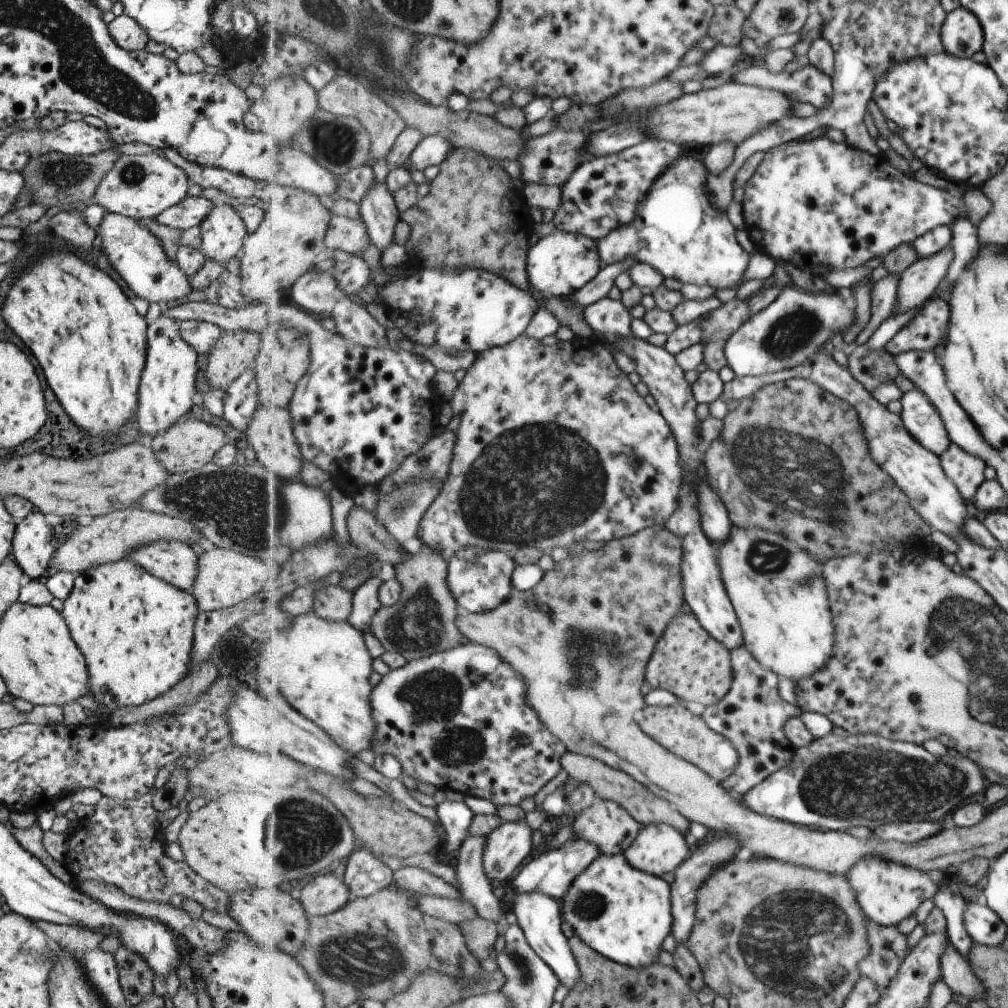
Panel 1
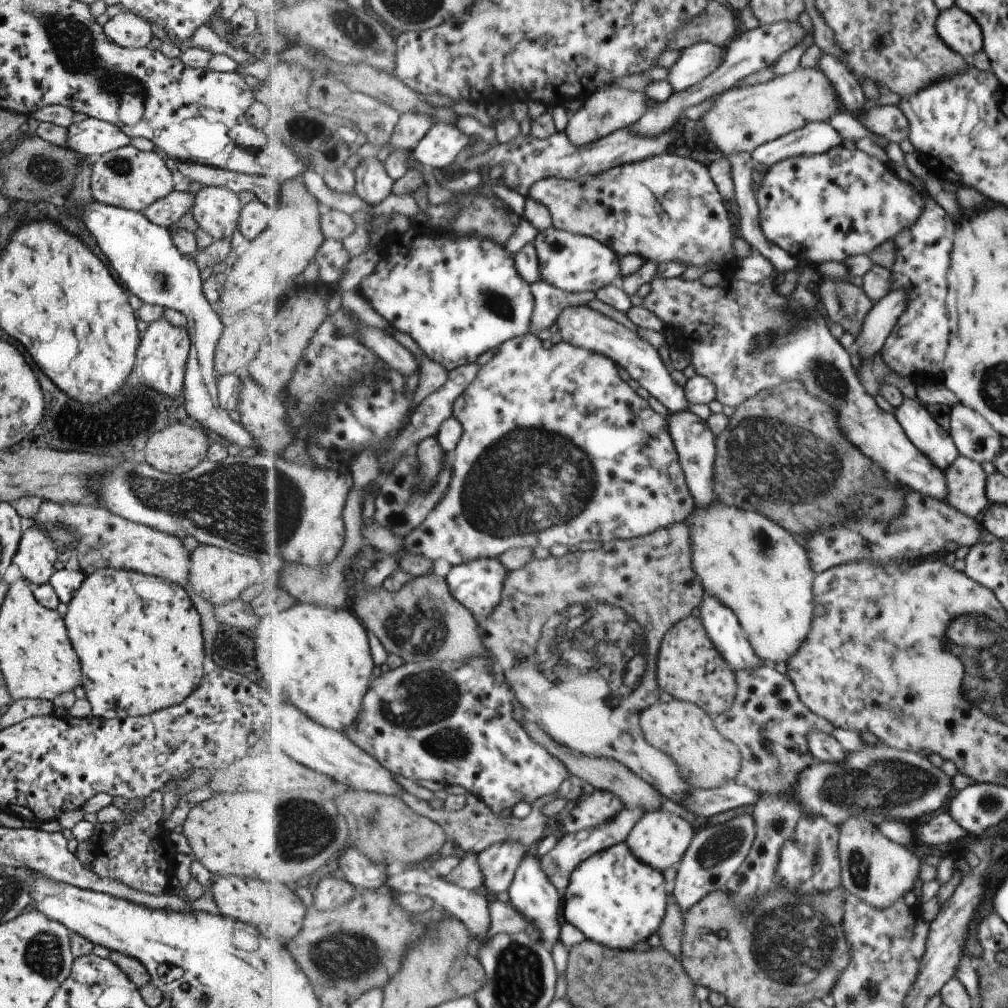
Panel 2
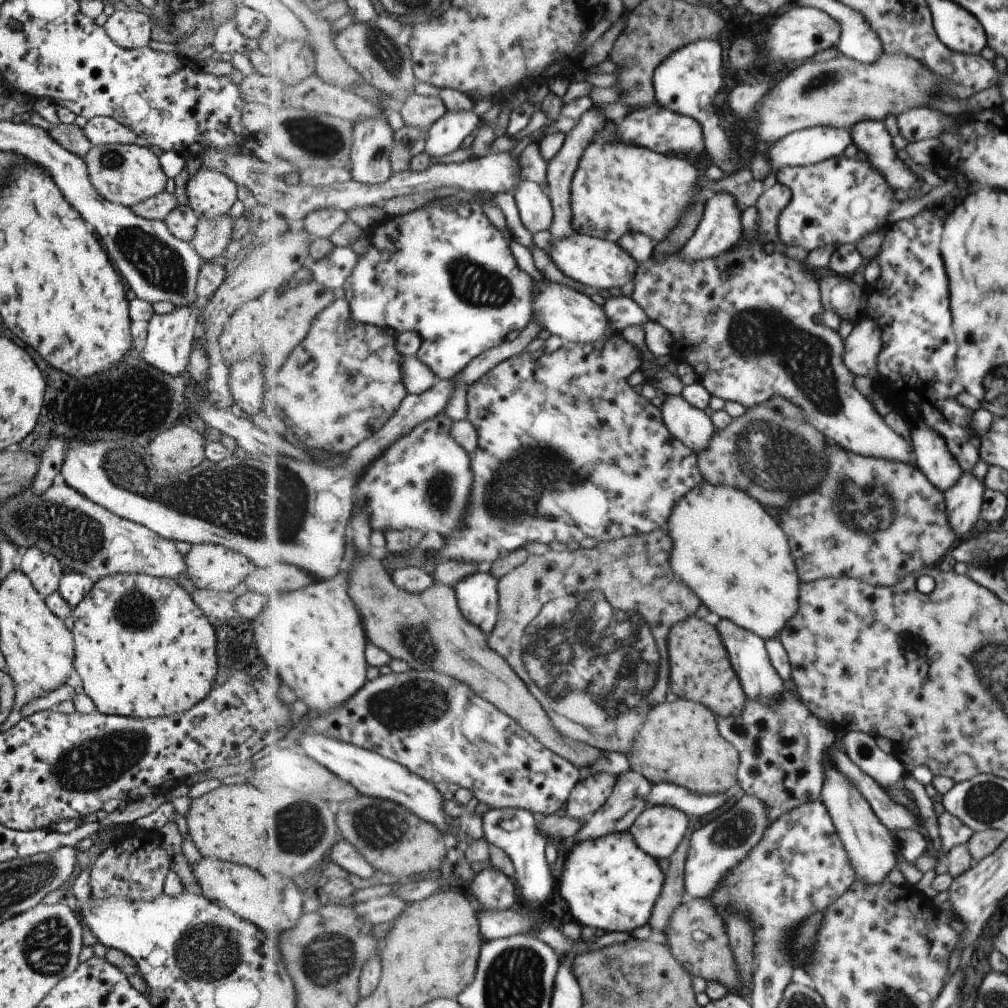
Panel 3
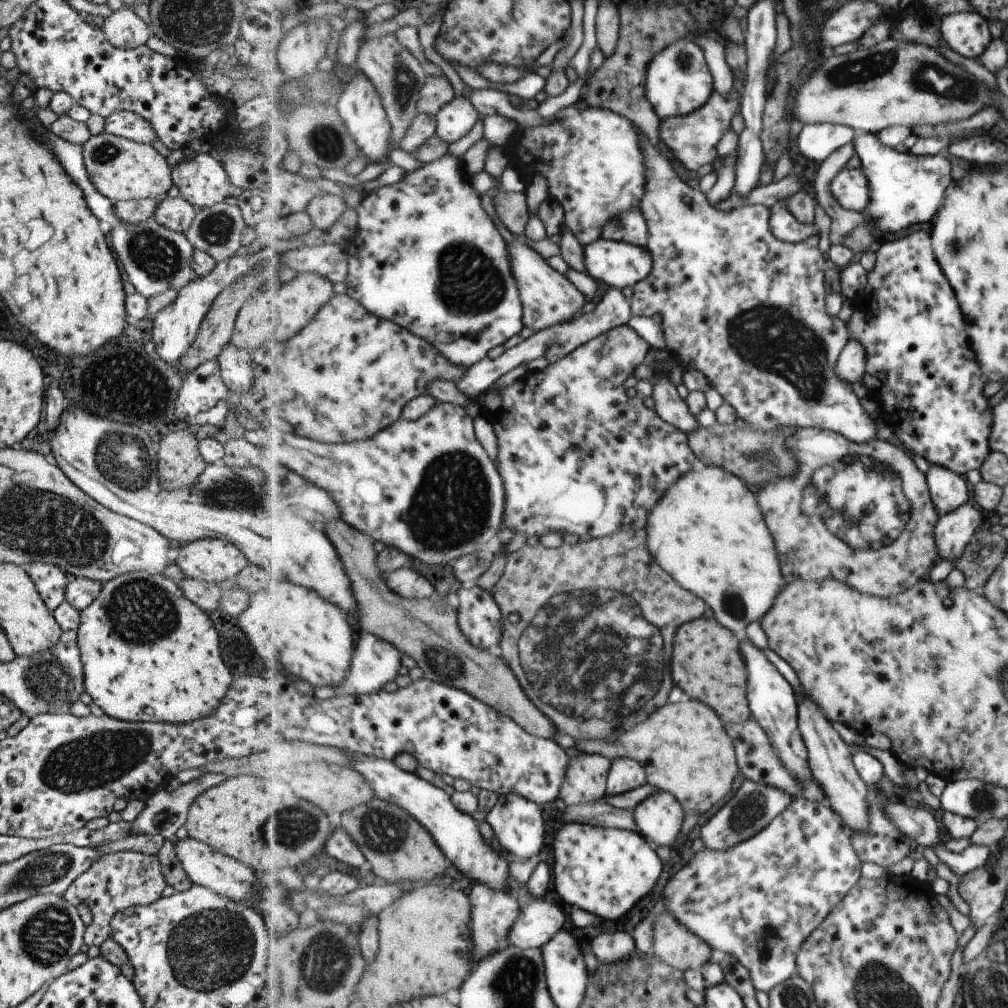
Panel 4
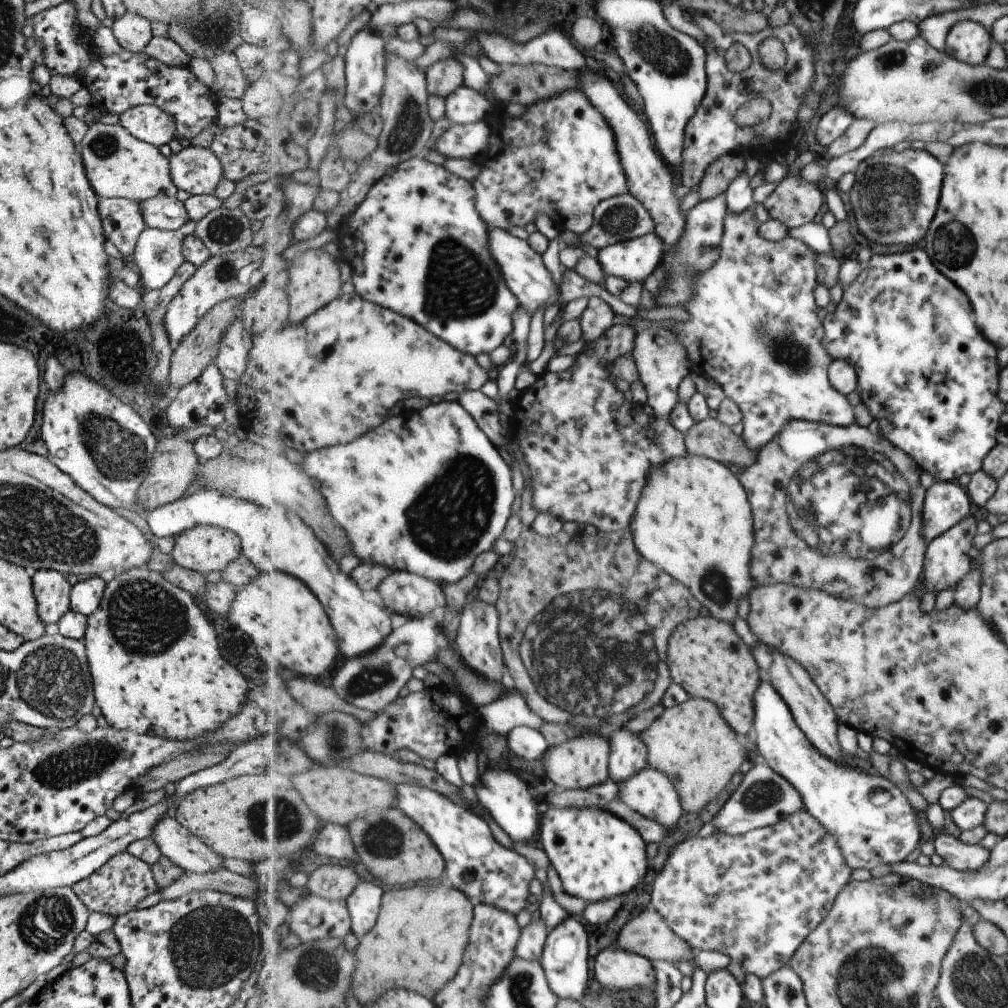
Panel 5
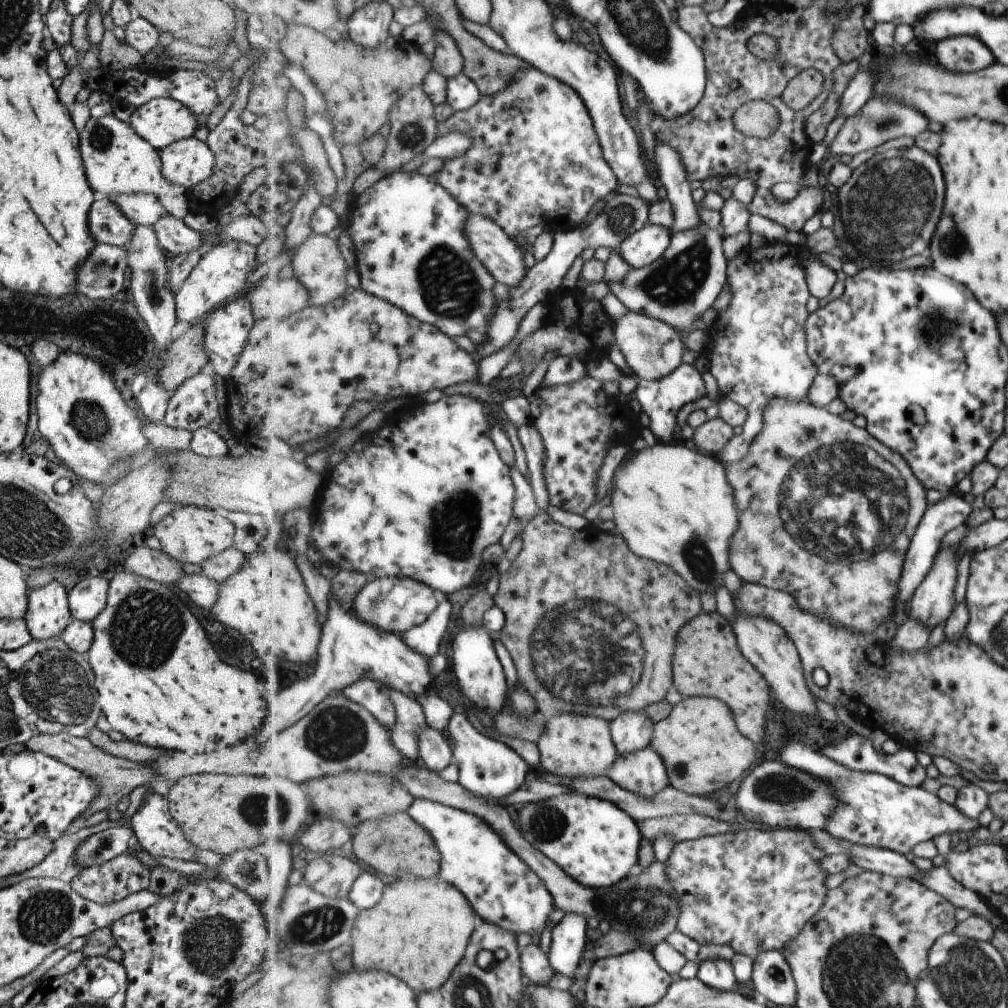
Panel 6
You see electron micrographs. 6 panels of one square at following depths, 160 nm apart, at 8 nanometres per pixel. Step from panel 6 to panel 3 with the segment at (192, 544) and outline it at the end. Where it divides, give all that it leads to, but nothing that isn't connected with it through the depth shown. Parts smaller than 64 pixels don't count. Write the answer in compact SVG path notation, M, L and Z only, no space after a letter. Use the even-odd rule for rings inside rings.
M197 543L184 554L186 574L197 589L229 592L234 586L243 584L244 578L255 568L255 564L237 551L221 545Z

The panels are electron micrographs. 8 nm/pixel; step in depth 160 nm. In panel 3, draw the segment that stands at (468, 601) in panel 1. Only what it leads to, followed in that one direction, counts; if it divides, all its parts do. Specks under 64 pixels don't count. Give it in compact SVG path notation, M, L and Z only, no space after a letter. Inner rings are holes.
M481 567L455 587L463 616L487 636L500 617L499 581L487 567Z

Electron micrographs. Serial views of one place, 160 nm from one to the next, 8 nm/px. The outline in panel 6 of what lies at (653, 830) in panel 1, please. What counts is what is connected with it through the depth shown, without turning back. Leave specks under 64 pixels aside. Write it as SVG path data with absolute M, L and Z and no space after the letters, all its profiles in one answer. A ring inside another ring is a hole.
M652 744L618 755L606 774L619 786L646 797L654 797L670 785L666 762Z

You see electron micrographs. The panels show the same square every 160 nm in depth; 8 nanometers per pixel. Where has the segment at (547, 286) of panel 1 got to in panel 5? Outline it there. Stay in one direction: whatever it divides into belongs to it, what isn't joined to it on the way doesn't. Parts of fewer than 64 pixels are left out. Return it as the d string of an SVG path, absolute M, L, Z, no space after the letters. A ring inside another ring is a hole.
M653 231L601 249L598 259L607 275L643 284L662 266L665 254L666 242Z

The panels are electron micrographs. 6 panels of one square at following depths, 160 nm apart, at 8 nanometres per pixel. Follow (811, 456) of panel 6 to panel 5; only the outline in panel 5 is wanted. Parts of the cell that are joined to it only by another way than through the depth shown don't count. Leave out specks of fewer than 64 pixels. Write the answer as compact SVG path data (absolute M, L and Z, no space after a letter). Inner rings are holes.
M799 419L787 423L767 446L759 450L754 465L745 467L738 475L754 510L756 543L750 571L756 586L791 583L824 590L841 600L854 600L872 609L890 605L911 594L923 580L928 549L922 533L925 529L922 514L928 493L922 483L922 474L922 467L907 451L882 434L871 433L867 427Z

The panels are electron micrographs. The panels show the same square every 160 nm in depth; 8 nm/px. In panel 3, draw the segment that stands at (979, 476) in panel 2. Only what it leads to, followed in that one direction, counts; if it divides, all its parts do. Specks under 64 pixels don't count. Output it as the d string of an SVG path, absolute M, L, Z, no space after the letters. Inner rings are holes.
M962 473L958 482L943 492L949 513L950 529L958 536L967 534L982 510L983 488L970 473Z

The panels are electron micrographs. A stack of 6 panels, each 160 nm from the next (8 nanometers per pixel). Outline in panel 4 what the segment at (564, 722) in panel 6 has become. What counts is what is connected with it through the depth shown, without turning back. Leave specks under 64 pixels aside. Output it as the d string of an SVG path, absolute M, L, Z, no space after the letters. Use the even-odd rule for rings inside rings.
M583 752L570 758L559 796L566 806L597 802L605 798L612 761L603 754Z

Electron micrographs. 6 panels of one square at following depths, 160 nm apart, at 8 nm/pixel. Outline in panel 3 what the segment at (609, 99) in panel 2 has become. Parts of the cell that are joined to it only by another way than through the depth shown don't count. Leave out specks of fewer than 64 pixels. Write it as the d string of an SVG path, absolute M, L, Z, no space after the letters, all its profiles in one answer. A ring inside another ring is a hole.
M589 110L581 115L577 124L565 134L565 141L556 156L547 163L548 195L554 208L554 221L550 234L555 239L566 239L576 232L571 204L571 191L574 174L585 149L592 143L597 133L606 125L608 119L599 110Z

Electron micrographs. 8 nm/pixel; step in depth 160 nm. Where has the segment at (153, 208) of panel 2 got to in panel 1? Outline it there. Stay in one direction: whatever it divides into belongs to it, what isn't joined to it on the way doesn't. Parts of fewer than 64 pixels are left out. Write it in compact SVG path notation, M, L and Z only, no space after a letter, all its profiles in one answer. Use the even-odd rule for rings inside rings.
M187 195L187 198L183 198L181 202L177 202L177 204L165 208L163 212L159 212L154 220L158 224L183 231L198 226L212 206L212 202L202 196Z

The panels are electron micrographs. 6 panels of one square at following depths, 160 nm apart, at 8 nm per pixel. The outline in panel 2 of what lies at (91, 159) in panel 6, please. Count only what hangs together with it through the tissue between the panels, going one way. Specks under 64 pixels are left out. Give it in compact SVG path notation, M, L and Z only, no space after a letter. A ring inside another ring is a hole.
M131 145L107 151L92 159L90 193L97 202L142 211L150 202L163 198L172 191L177 176L164 163L157 150L139 151Z

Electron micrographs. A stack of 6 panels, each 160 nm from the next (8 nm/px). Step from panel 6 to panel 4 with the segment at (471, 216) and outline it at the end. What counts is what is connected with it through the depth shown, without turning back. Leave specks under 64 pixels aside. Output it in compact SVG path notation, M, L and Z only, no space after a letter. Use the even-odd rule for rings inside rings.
M514 237L508 244L510 265L515 275L522 305L525 307L523 322L527 328L537 331L545 330L555 323L570 321L579 315L581 308L589 300L583 292L577 290L577 286L561 271L550 265L539 252L535 252L531 246L525 244L525 239Z

